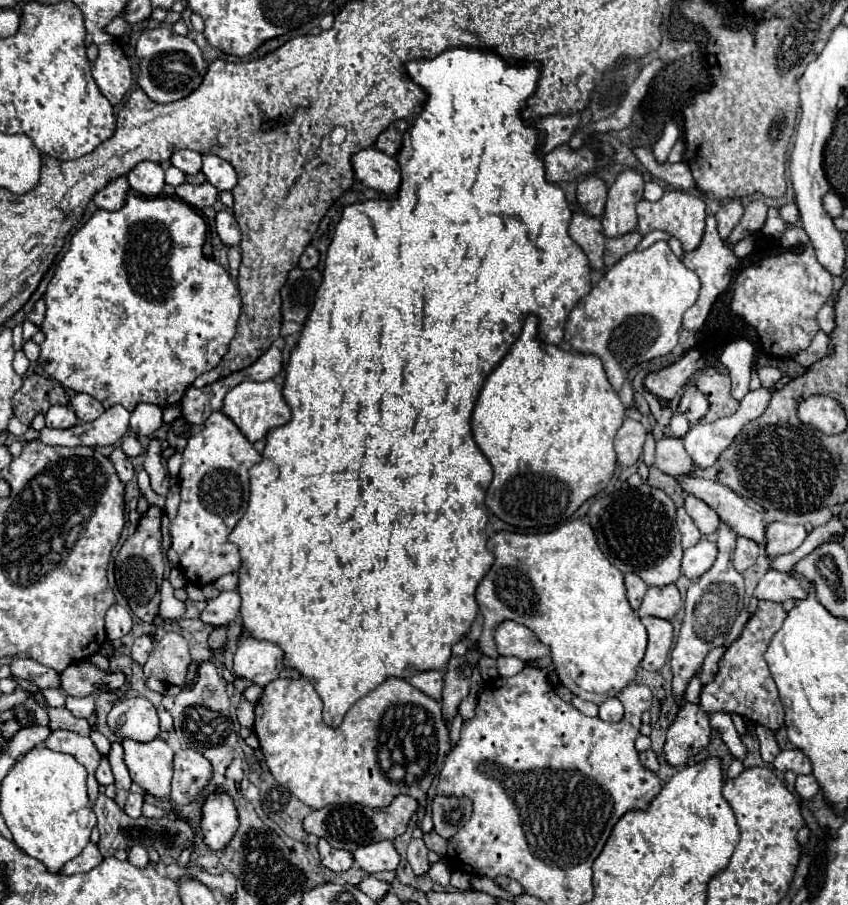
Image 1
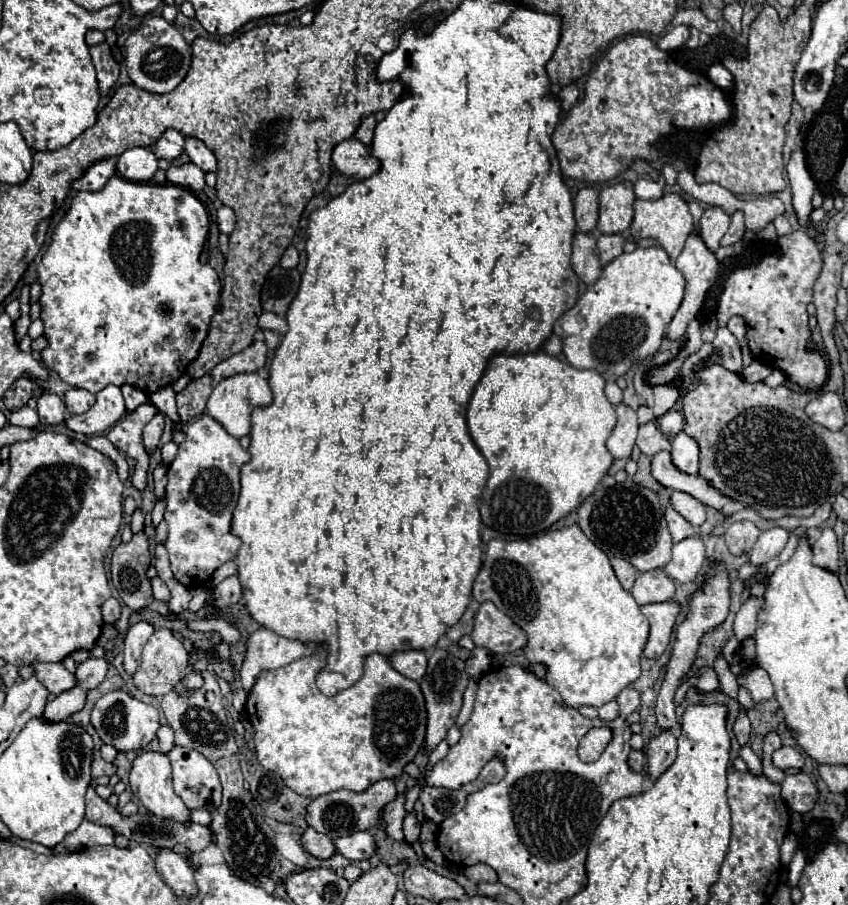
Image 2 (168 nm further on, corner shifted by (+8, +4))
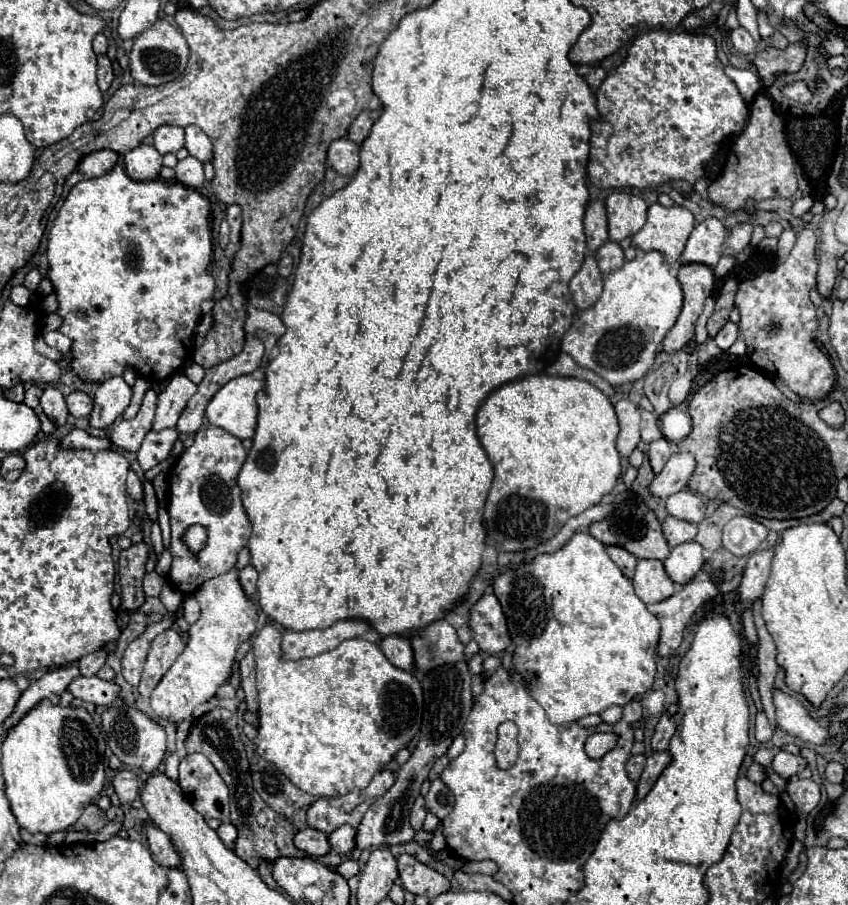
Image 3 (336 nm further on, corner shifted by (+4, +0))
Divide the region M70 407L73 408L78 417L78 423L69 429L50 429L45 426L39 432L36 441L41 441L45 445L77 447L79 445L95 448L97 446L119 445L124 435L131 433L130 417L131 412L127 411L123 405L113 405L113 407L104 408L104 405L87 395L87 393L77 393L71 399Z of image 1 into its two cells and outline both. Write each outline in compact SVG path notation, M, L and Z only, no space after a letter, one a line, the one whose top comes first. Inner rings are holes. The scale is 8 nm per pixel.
M77 393L71 399L70 407L73 408L75 415L78 417L78 422L90 422L99 418L105 412L104 405L87 395L87 393Z
M123 405L105 408L95 421L78 422L69 429L50 429L45 426L36 441L45 445L77 447L79 445L95 448L97 446L119 445L124 435L131 433L131 412Z

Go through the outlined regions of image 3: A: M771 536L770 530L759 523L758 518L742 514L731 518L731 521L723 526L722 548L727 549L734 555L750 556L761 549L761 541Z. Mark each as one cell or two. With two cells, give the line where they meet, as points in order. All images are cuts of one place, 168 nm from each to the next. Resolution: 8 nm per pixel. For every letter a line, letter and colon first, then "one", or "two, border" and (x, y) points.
A: one

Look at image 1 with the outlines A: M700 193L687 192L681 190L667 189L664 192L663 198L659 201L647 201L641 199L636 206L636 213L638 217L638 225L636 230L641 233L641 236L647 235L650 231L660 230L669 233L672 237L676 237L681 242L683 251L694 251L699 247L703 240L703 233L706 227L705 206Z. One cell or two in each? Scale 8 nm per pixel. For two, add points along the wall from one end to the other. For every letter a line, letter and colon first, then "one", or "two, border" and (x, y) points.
A: one

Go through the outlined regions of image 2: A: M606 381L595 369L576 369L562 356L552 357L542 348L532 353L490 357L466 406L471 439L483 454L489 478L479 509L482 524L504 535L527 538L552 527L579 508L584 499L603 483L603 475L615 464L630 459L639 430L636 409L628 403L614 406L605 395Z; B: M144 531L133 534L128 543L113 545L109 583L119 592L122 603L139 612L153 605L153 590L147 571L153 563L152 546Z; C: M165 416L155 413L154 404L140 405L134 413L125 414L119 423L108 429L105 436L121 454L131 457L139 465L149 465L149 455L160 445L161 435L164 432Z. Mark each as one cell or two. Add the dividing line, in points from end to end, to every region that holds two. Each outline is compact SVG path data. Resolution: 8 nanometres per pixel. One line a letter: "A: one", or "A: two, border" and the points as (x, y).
A: two, border (615, 406), (615, 424), (606, 439), (605, 445), (610, 455), (616, 461)
B: one
C: two, border (155, 413), (141, 431), (143, 448), (149, 454)

